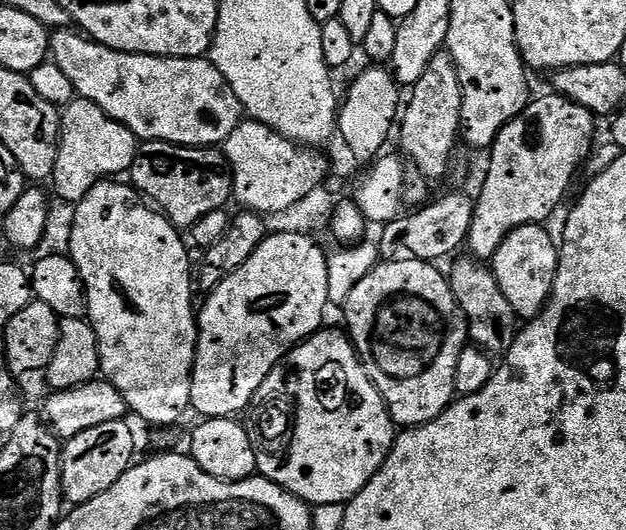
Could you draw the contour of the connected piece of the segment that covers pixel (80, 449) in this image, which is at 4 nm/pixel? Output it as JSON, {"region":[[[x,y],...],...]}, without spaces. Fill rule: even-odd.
{"region":[[[125,419],[107,421],[107,425],[98,425],[95,429],[87,429],[64,444],[61,453],[61,493],[66,504],[80,505],[99,497],[99,493],[111,489],[111,485],[115,485],[115,481],[119,481],[119,477],[123,477],[125,470],[133,466],[135,462],[133,431],[127,424]]]}

